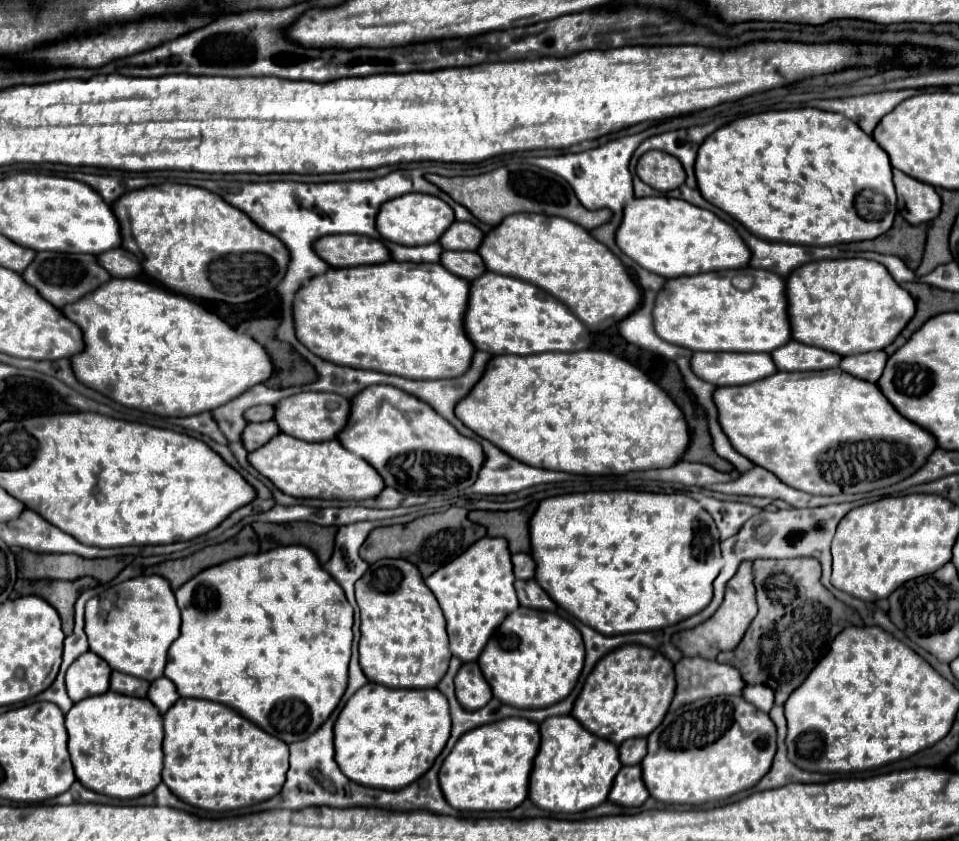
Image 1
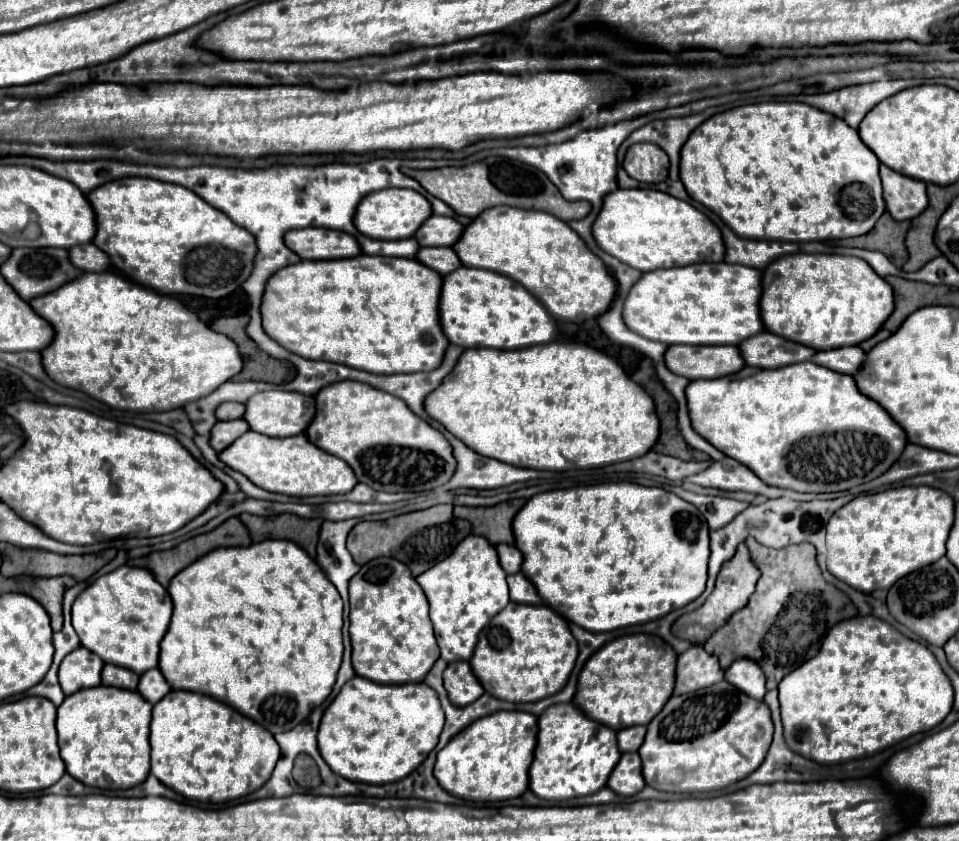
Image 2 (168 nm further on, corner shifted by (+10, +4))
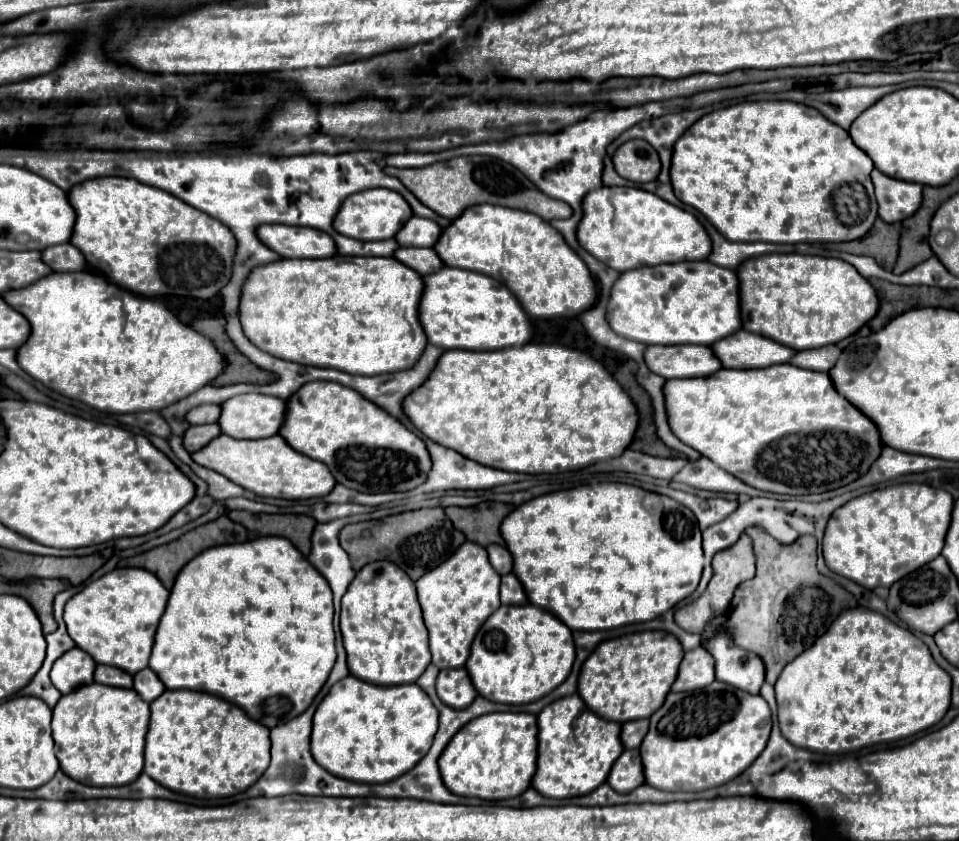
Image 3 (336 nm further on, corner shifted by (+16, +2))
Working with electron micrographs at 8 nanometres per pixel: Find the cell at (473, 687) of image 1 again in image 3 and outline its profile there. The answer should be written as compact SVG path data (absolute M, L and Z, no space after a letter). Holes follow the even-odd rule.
M442 669L436 679L438 697L452 709L464 709L476 699L476 689L466 669Z

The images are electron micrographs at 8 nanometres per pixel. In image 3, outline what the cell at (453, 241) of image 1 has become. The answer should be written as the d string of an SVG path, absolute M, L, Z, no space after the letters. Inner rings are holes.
M412 217L396 235L396 241L402 247L434 247L436 239L440 239L442 229L432 219Z

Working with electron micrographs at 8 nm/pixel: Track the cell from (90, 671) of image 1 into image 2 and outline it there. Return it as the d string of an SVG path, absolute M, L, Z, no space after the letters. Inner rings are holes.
M86 647L74 649L74 653L68 653L60 665L60 685L66 695L100 685L100 671L104 667L104 661L90 653Z

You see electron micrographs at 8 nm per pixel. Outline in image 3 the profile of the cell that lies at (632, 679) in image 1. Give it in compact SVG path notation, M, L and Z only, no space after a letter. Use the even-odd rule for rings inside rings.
M642 631L602 641L584 661L578 679L578 695L606 721L626 723L648 719L664 703L676 675L684 651L678 639L666 631Z

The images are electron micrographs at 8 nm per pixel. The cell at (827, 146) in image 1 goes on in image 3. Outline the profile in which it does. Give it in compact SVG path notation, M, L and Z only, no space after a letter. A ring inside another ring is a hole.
M754 101L754 103L738 103L726 109L712 111L698 119L678 141L674 147L672 155L672 167L670 167L670 179L676 197L698 209L724 237L733 242L766 242L766 243L836 243L836 241L854 241L864 237L876 215L878 215L878 205L874 199L874 187L870 173L874 169L872 159L860 151L854 143L848 131L842 127L836 127L836 123L824 119L820 111L806 107L802 103L792 103L792 101Z

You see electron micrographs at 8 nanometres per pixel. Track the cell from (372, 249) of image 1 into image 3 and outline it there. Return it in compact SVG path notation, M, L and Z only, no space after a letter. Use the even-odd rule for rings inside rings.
M260 225L258 239L274 249L280 257L306 257L322 259L336 255L334 239L310 227L292 227L292 225Z

